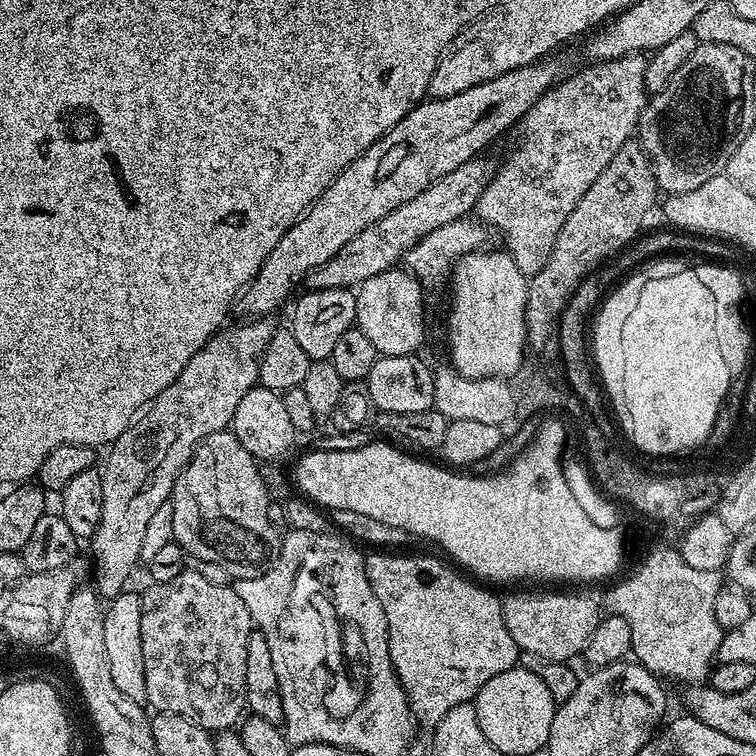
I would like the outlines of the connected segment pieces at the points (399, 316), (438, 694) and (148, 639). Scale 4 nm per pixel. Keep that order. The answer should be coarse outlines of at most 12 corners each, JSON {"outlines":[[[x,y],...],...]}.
{"outlines":[[[397,266],[356,292],[355,327],[380,356],[424,340],[426,293]],[[365,555],[390,662],[435,726],[521,650],[501,597],[432,556]],[[186,570],[143,589],[156,712],[245,715],[254,630],[235,587]]]}

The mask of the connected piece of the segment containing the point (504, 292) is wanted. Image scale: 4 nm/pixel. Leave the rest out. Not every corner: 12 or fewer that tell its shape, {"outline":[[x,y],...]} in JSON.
{"outline":[[507,251],[452,267],[448,356],[512,378],[528,346],[529,277]]}

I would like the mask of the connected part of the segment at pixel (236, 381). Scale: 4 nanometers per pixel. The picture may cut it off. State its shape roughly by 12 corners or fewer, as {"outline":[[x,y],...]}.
{"outline":[[274,331],[217,332],[107,449],[94,586],[127,587],[193,448],[231,425]]}

